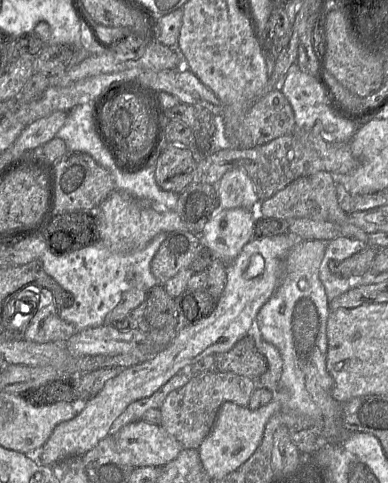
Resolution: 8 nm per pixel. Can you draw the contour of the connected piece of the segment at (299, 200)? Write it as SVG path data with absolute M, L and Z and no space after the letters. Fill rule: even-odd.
M327 171L302 176L271 198L260 202L260 216L276 218L278 220L291 220L295 218L309 218L332 222L341 231L341 236L361 240L368 244L368 233L349 222L349 214L345 212L338 201L336 178Z

